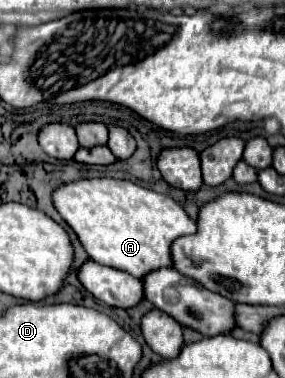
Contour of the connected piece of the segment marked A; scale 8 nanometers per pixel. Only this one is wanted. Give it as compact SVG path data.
M94 177L94 179L78 179L64 183L52 191L52 205L60 213L60 217L68 223L68 227L76 233L80 245L84 247L84 251L92 261L126 271L138 279L150 273L152 269L170 267L172 265L170 243L180 235L190 235L196 231L196 223L172 197L144 189L128 179Z

